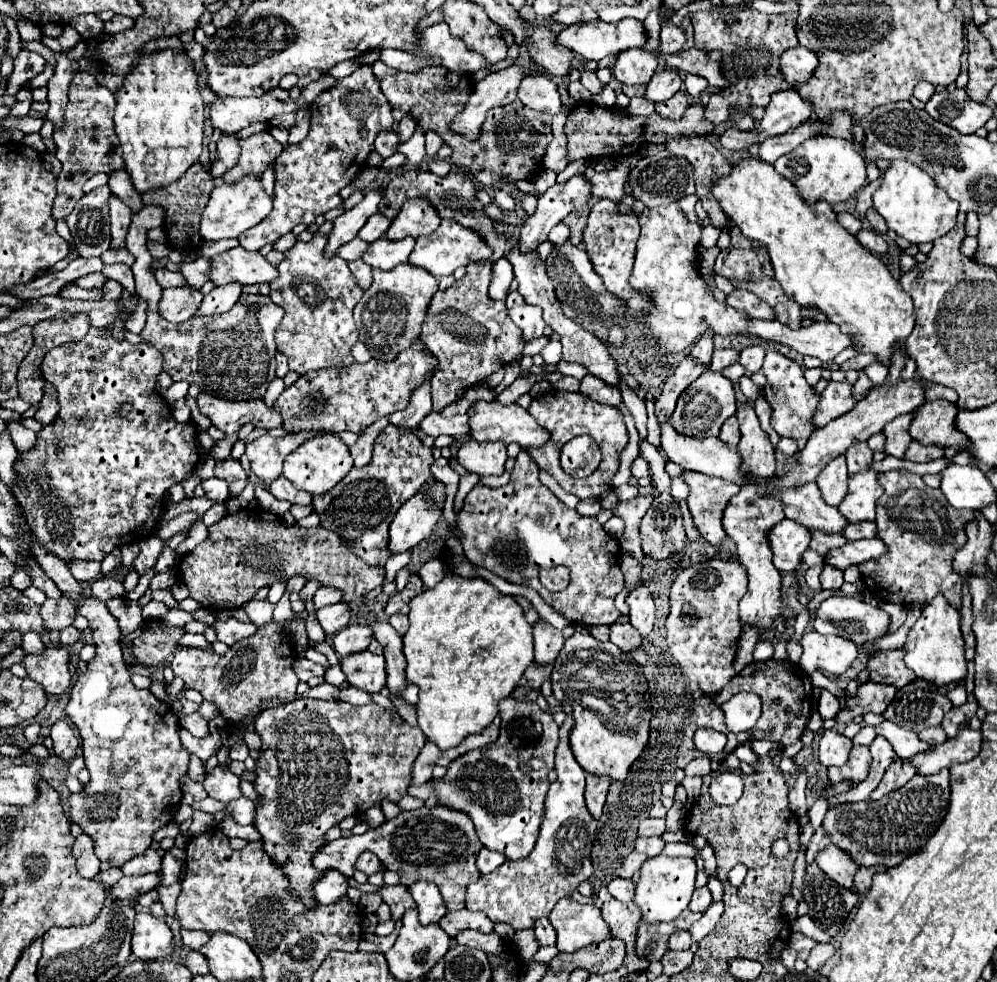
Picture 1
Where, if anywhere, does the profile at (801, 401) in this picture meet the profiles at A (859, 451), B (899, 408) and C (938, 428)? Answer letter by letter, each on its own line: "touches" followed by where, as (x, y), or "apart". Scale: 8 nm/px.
A: apart
B: touches (807, 442)
C: apart

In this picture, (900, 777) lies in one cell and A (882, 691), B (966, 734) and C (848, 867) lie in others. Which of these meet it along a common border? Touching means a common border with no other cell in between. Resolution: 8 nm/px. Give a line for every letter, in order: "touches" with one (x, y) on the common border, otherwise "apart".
A: apart
B: touches (915, 766)
C: apart

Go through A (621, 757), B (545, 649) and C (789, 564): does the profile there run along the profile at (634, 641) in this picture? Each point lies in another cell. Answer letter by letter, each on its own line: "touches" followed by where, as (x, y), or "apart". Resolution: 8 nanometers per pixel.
A: touches (618, 647)
B: apart
C: apart

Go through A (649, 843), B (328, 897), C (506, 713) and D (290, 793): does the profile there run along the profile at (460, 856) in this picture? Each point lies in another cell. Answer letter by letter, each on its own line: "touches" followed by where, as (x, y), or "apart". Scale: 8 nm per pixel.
A: apart
B: touches (337, 870)
C: touches (469, 816)
D: touches (314, 857)

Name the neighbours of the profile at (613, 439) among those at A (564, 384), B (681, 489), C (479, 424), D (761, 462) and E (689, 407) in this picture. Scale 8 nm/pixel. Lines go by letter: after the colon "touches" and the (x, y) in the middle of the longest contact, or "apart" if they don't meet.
A: touches (564, 390)
B: apart
C: touches (541, 426)
D: apart
E: apart

